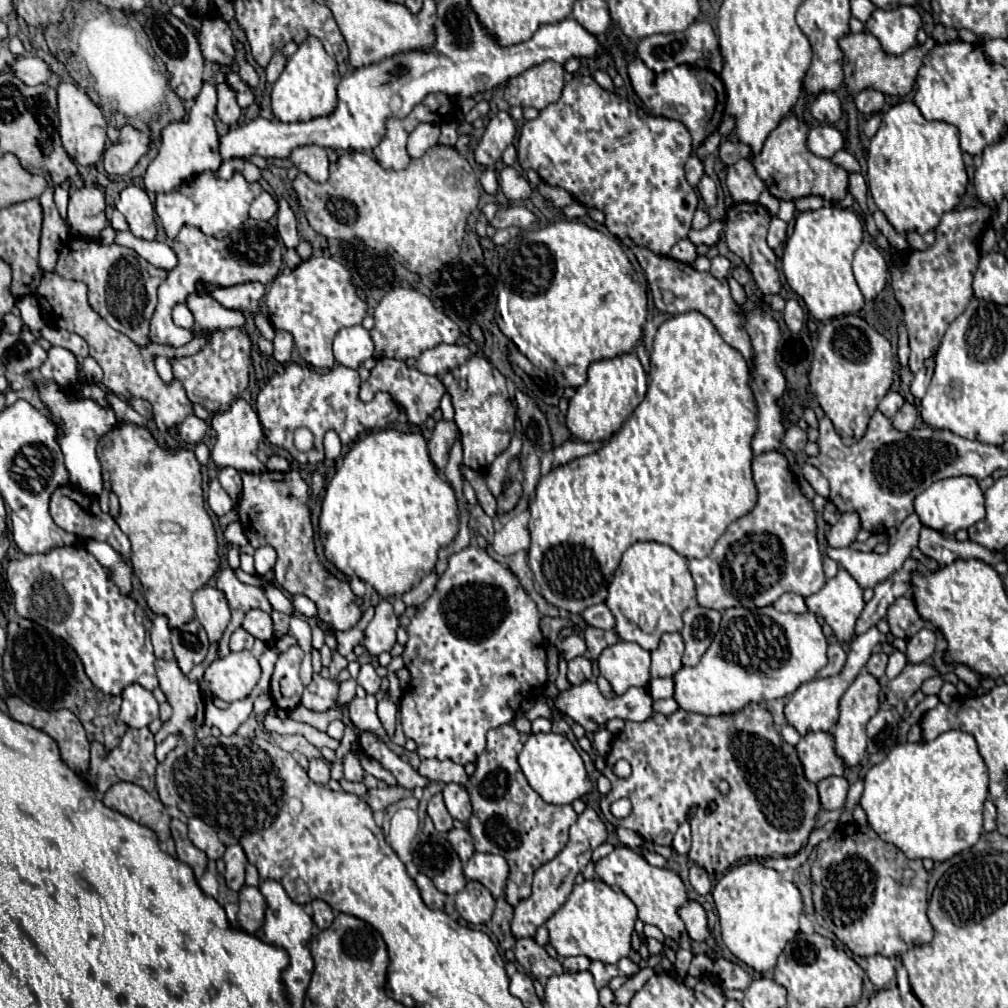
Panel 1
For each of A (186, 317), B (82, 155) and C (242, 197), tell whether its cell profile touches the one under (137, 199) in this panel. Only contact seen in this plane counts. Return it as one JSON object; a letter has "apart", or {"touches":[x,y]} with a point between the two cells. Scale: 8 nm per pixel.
{"A":"apart","B":"apart","C":{"touches":[153,206]}}

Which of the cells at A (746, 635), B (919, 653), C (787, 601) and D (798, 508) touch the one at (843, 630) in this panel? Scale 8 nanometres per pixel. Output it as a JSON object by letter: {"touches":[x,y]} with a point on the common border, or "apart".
{"A":{"touches":[813,614]},"B":"apart","C":{"touches":[805,605]},"D":{"touches":[818,590]}}

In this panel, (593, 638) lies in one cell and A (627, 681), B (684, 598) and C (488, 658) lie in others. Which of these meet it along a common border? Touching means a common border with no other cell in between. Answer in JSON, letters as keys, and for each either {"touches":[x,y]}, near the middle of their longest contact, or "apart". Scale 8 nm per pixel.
{"A":{"touches":[605,648]},"B":{"touches":[617,634]},"C":"apart"}

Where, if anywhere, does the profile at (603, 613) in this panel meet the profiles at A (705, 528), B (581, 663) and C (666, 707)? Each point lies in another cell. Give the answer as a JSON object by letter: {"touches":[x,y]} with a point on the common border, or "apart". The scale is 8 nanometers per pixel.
{"A":{"touches":[591,605]},"B":"apart","C":"apart"}

